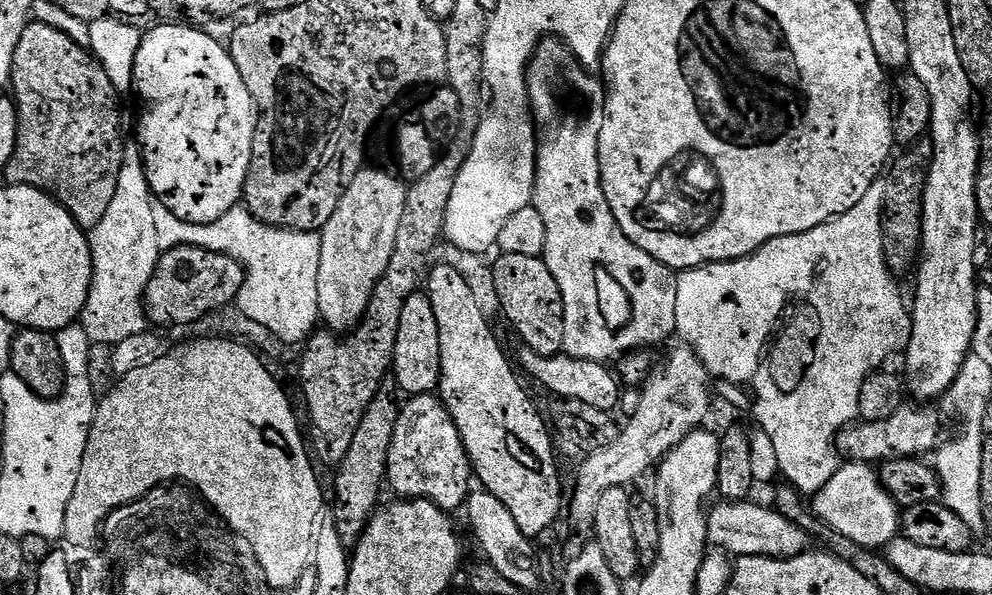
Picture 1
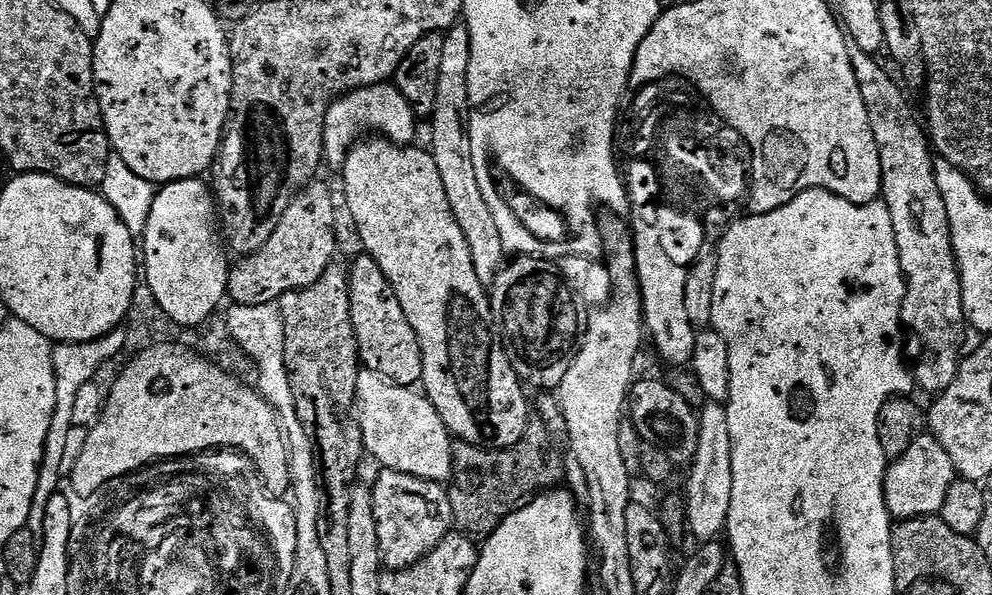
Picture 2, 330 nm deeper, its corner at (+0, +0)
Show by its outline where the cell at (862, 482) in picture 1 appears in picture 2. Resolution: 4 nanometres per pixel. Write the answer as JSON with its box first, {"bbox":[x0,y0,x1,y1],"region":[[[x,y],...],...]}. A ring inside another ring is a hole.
{"bbox":[884,434,958,521],"region":[[[931,434],[919,436],[905,456],[889,463],[884,479],[888,513],[897,521],[913,520],[919,516],[935,516],[950,494],[958,473],[948,451]]]}

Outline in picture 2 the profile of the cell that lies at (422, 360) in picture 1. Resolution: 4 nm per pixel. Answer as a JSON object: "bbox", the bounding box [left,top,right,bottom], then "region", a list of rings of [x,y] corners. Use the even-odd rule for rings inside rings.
{"bbox":[348,254,424,385],"region":[[[360,254],[348,272],[348,289],[361,365],[399,384],[419,385],[424,379],[422,346],[410,318],[406,318],[406,310],[402,310],[402,302],[398,302],[398,294],[394,294],[394,286],[382,274],[382,266],[372,256]]]}

